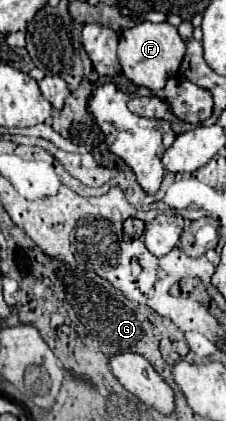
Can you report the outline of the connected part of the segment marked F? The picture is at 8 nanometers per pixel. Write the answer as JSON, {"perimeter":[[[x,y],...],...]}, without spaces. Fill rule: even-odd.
{"perimeter":[[[140,21],[134,27],[126,29],[120,35],[120,45],[118,45],[118,61],[122,67],[122,73],[138,87],[148,87],[152,91],[158,91],[166,85],[170,77],[178,73],[182,55],[186,53],[186,45],[180,39],[176,27],[168,23],[148,23]]]}

